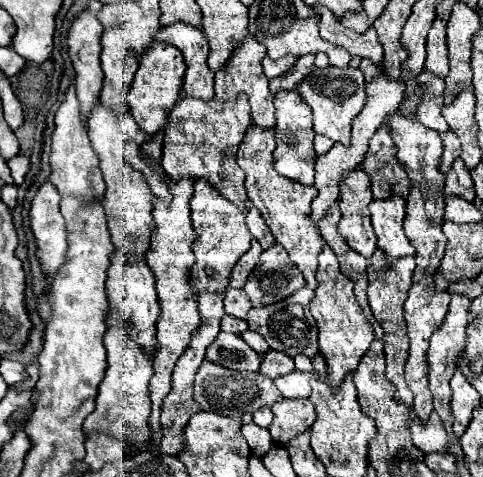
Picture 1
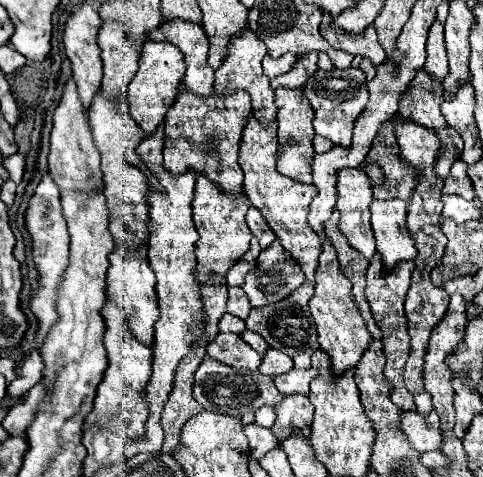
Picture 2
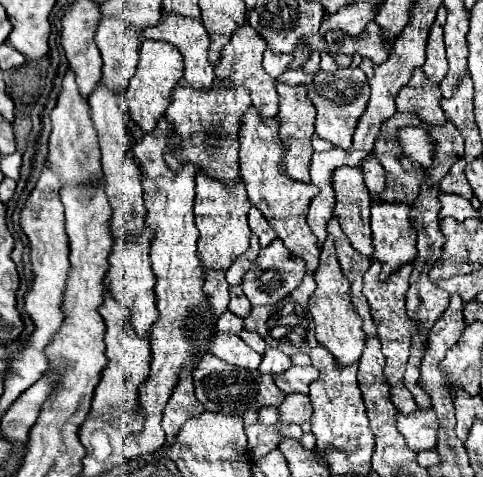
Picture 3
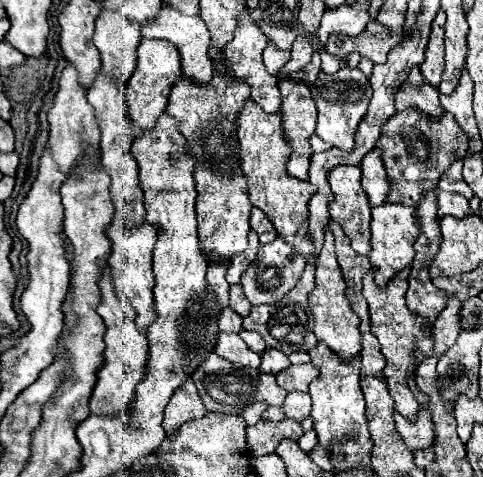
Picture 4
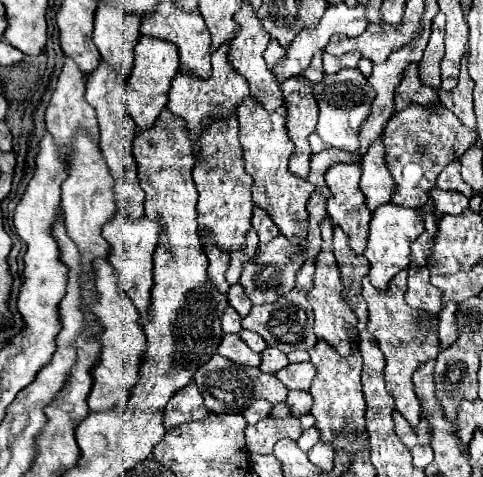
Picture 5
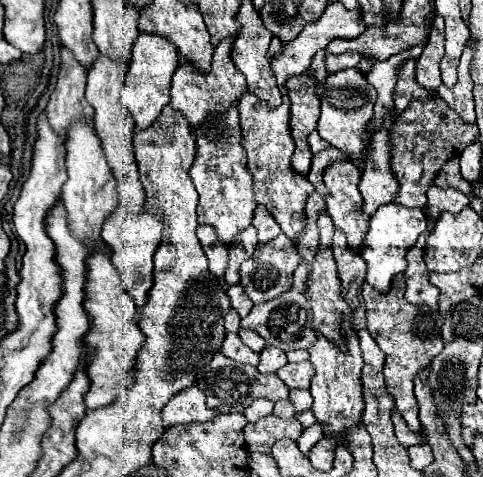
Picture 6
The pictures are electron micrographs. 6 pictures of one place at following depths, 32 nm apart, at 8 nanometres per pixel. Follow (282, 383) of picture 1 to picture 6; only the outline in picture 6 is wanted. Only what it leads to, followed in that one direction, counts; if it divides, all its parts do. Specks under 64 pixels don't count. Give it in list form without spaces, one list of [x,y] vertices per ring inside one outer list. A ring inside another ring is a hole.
[[[298,362],[298,364],[286,364],[280,368],[278,378],[288,386],[288,388],[310,388],[310,380],[314,376],[314,366],[310,362]]]

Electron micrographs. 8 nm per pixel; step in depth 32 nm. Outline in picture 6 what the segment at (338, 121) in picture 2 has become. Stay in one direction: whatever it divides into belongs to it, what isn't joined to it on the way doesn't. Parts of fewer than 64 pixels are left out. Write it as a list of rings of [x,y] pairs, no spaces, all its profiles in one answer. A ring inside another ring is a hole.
[[[346,68],[336,74],[326,76],[324,82],[316,84],[316,96],[320,98],[320,120],[318,120],[318,134],[322,140],[326,140],[330,146],[342,150],[348,154],[354,162],[364,162],[364,156],[368,156],[368,148],[364,148],[362,138],[368,126],[368,120],[372,120],[372,100],[376,100],[376,90],[366,82],[366,76],[358,68]]]

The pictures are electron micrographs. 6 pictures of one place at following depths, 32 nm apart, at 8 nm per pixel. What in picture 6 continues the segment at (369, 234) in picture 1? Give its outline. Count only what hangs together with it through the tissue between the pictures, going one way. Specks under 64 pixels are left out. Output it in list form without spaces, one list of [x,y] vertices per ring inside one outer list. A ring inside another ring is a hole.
[[[334,162],[324,170],[324,184],[330,190],[330,198],[326,198],[326,212],[330,214],[336,228],[340,228],[348,236],[348,246],[354,252],[362,252],[366,230],[368,230],[368,214],[362,208],[362,194],[358,190],[362,170],[354,162]]]

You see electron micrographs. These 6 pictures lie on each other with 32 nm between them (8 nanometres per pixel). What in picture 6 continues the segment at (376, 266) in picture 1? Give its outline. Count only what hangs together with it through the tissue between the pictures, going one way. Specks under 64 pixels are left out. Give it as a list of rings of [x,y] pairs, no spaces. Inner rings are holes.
[[[404,272],[392,280],[390,292],[382,294],[376,292],[370,284],[364,282],[362,296],[366,302],[366,318],[368,326],[366,330],[372,334],[380,350],[386,354],[386,366],[384,366],[384,378],[386,378],[386,390],[396,402],[396,410],[402,414],[402,418],[408,422],[410,428],[420,430],[418,420],[418,402],[414,396],[414,374],[420,372],[420,368],[428,366],[434,356],[438,356],[444,348],[440,340],[440,312],[428,312],[428,308],[416,308],[406,302],[406,276]]]

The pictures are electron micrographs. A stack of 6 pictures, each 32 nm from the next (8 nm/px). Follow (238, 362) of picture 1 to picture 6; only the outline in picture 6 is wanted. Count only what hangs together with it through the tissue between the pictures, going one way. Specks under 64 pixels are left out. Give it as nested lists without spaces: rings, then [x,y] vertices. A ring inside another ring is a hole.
[[[226,334],[224,342],[222,342],[222,348],[220,352],[236,362],[244,362],[244,364],[252,364],[252,366],[258,366],[258,360],[260,356],[256,352],[252,352],[242,340],[238,334]]]

